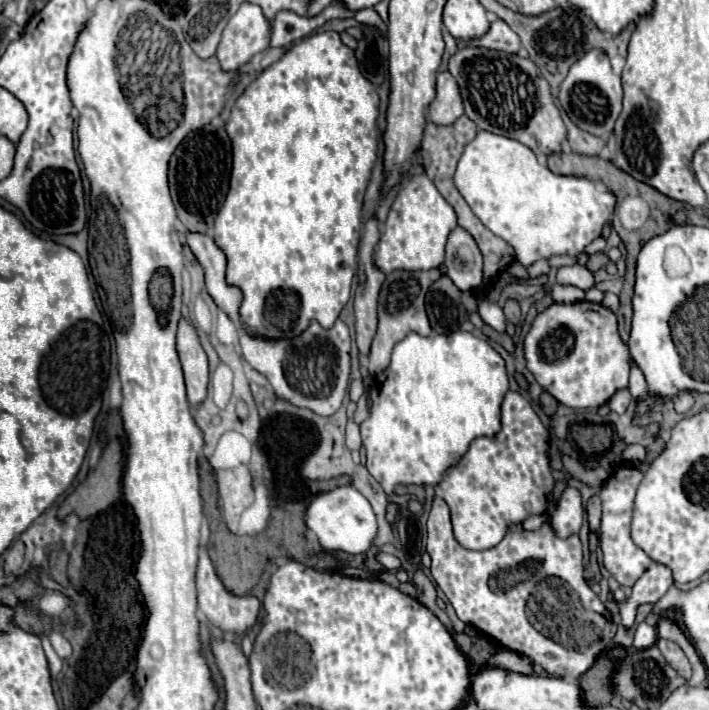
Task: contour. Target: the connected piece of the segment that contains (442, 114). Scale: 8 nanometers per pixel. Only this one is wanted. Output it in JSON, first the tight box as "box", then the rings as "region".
{"box":[426,73,464,125],"region":[[[438,73],[436,77],[436,97],[426,109],[430,121],[436,125],[452,125],[464,115],[458,85],[450,73]]]}

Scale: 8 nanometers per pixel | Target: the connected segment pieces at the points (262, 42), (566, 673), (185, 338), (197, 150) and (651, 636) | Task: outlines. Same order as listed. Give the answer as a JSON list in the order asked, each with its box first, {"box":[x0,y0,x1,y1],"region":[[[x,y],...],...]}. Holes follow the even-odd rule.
[{"box":[216,1,272,73],"region":[[[244,1],[230,17],[216,51],[222,71],[238,73],[240,67],[250,63],[254,55],[270,47],[270,37],[272,21],[266,19],[262,7]]]},{"box":[426,497,618,679],"region":[[[434,497],[426,549],[432,557],[432,577],[452,603],[458,619],[478,627],[510,651],[530,657],[534,665],[550,675],[580,679],[610,649],[618,627],[584,579],[584,553],[578,535],[562,539],[550,523],[544,523],[536,531],[512,529],[496,547],[470,551],[452,533],[446,501]],[[520,577],[526,577],[526,581],[512,583]],[[530,585],[532,625],[526,617]]]},{"box":[178,319,208,407],"region":[[[180,319],[178,325],[178,355],[184,369],[186,393],[192,407],[204,401],[208,387],[208,357],[200,345],[198,333],[188,319]]]},{"box":[168,125,232,233],"region":[[[204,125],[202,129],[190,133],[180,143],[180,147],[170,159],[168,181],[178,219],[186,225],[188,231],[212,233],[214,217],[228,193],[230,171],[232,171],[232,143],[224,127]]]},{"box":[634,623,656,649],"region":[[[638,623],[634,631],[634,647],[636,649],[648,649],[656,643],[656,629],[648,623]]]}]

